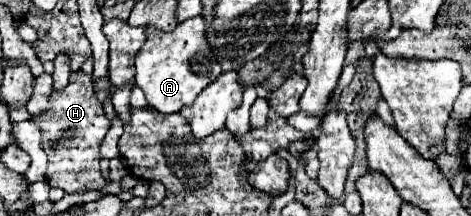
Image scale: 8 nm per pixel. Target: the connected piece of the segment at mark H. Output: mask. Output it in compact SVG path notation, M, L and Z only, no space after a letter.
M73 71L65 89L51 93L51 107L43 115L35 115L33 121L41 129L41 147L49 157L47 181L51 187L61 187L65 193L81 193L91 189L103 189L107 181L99 171L99 145L111 127L103 111L103 103L95 99L91 75Z

